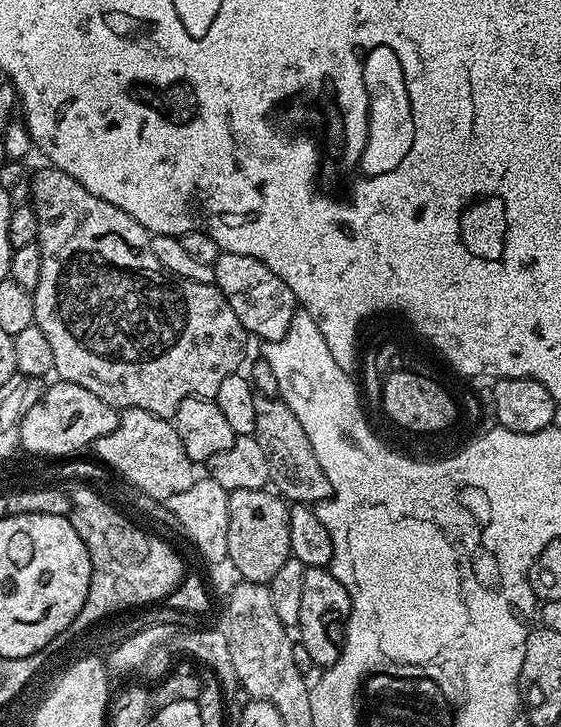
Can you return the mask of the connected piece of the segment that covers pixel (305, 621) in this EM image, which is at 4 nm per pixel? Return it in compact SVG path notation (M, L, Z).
M305 568L302 578L302 604L298 606L298 642L306 648L317 669L328 668L340 657L344 625L350 614L350 594L328 568Z

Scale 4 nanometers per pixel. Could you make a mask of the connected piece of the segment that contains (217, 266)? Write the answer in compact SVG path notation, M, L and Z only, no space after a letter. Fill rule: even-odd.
M221 251L219 258L212 265L212 269L216 287L226 298L226 302L230 302L230 310L234 310L234 314L238 314L238 322L242 322L245 333L252 335L253 332L254 335L261 336L261 341L264 342L277 340L288 333L288 323L292 315L298 311L298 305L290 286L286 286L282 282L282 278L278 278L278 274L274 274L274 270L270 270L270 266L266 266L258 258L250 258L246 254Z

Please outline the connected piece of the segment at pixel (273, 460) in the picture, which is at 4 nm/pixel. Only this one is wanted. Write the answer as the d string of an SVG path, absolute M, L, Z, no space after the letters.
M268 394L257 395L254 435L266 458L268 484L274 489L275 495L283 498L289 505L309 506L322 504L331 497L332 487L310 446L310 438L306 430L302 430L302 422L294 418L294 412L283 400Z

